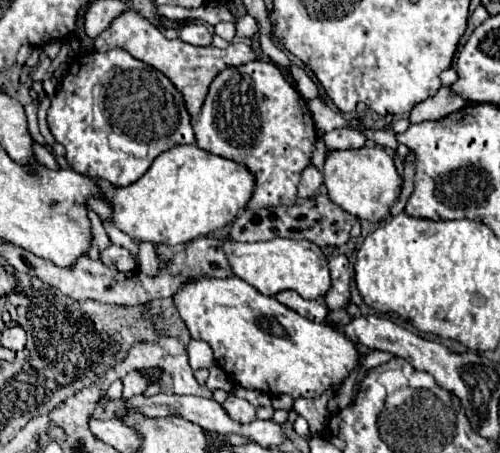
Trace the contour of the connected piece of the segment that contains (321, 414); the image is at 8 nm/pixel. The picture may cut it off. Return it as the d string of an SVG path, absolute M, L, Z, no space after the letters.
M328 388L318 398L296 398L294 400L294 410L308 420L312 434L320 434L322 428L326 426L326 418L328 418L326 404L330 398L332 398L332 388Z

